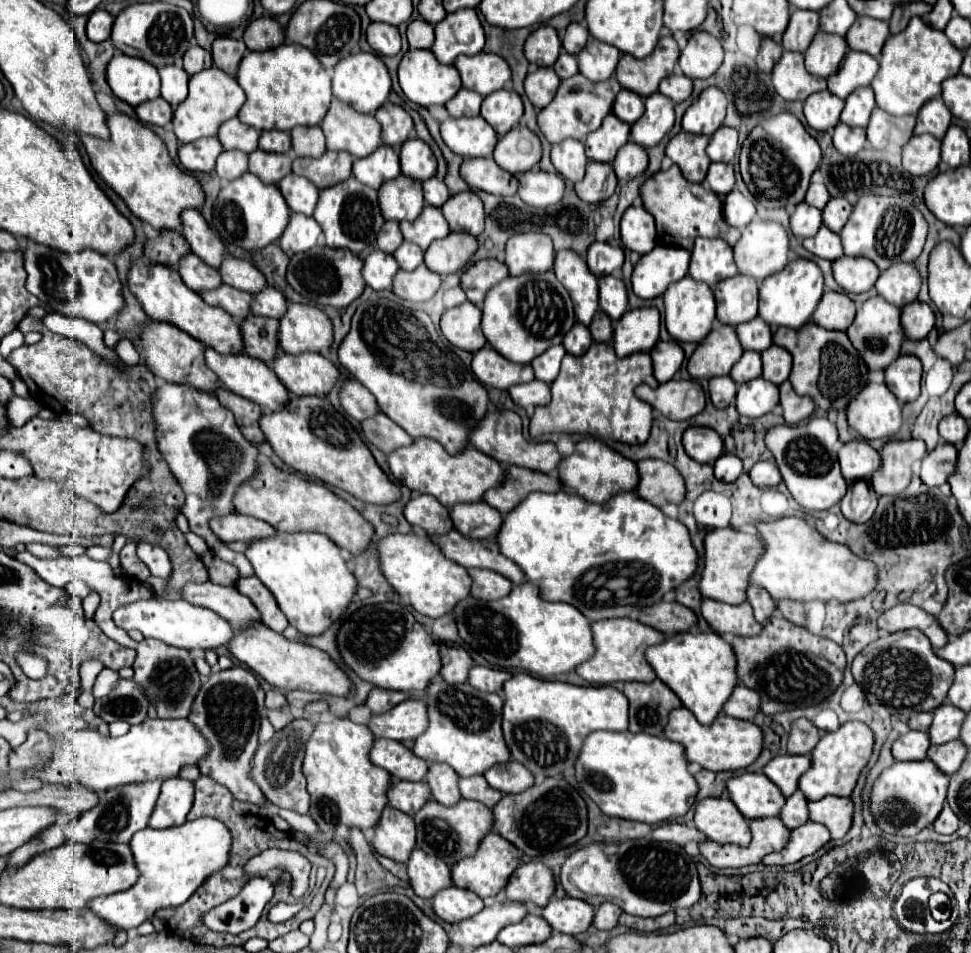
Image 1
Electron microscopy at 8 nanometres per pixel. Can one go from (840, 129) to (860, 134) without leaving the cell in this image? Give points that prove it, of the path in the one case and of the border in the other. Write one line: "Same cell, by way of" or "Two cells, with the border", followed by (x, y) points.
Same cell, by way of (844, 145), (854, 141)

